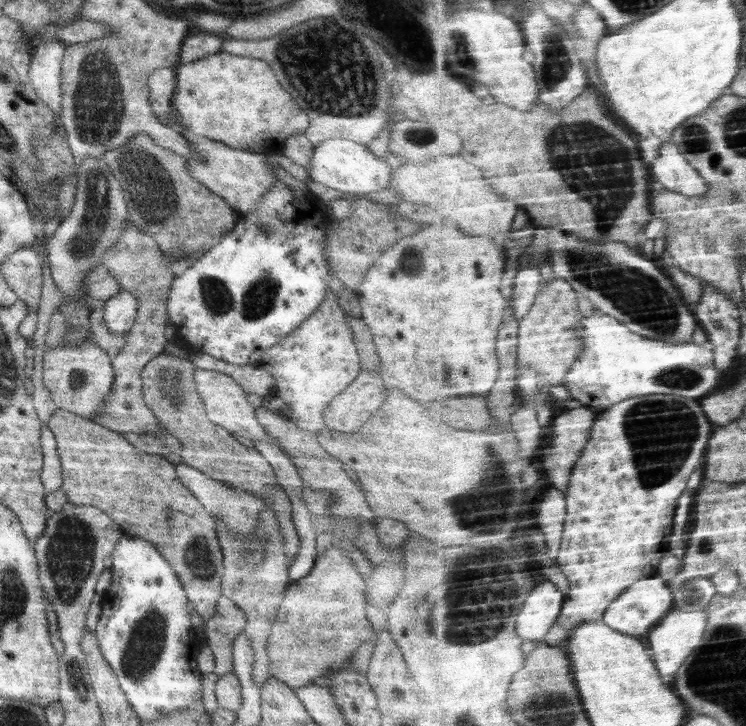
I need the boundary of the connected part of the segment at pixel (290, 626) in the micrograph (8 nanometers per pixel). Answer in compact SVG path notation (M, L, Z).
M330 546L318 552L312 571L305 578L290 582L280 603L266 640L266 653L270 657L269 674L293 690L303 688L319 676L344 666L366 640L377 640L364 608L368 605L366 586L342 550Z

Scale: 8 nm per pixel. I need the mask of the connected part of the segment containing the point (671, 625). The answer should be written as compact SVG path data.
M674 606L669 616L652 631L652 634L646 637L654 654L656 665L659 666L664 678L673 680L677 676L687 658L701 645L708 631L709 623L708 608L686 611Z

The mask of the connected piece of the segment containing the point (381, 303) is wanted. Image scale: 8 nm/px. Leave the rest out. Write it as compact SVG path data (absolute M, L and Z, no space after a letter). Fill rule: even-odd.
M448 222L441 223L440 226L426 225L424 229L413 235L401 238L390 248L376 258L375 263L366 270L364 274L364 282L360 282L359 288L356 290L360 302L360 310L362 310L361 319L368 325L373 336L373 343L376 348L380 360L380 368L378 372L382 382L386 386L394 386L398 390L402 390L404 394L408 394L412 400L418 400L422 406L430 406L430 402L438 402L438 400L448 400L452 397L470 397L476 395L488 395L490 390L494 389L494 384L498 380L500 374L500 360L498 360L498 332L504 320L504 312L506 312L506 298L502 294L502 278L504 278L504 268L506 262L502 260L502 250L496 246L496 242L486 240L482 236L474 236L464 234L462 229L454 230L456 226Z

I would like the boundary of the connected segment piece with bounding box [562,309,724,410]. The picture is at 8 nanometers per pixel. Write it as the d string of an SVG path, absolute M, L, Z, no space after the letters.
M594 309L594 312L582 312L582 324L578 324L582 330L582 341L586 343L585 354L574 362L570 374L566 374L564 386L570 392L570 398L579 400L583 406L592 410L600 407L610 407L620 404L628 399L651 394L680 395L686 399L699 399L708 397L724 386L724 379L719 370L718 358L715 354L716 346L710 341L702 346L696 341L680 341L680 343L668 343L668 341L652 340L636 331L630 330L627 323L614 316Z

